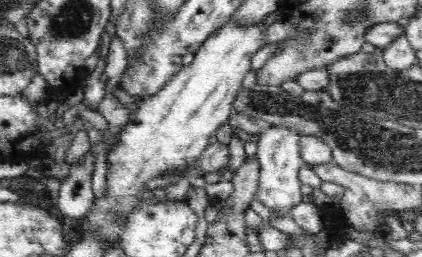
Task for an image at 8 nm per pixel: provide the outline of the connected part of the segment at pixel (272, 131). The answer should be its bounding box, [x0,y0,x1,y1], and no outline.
[255,124,305,208]

